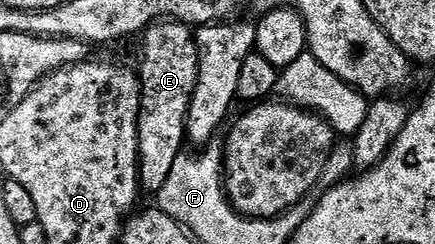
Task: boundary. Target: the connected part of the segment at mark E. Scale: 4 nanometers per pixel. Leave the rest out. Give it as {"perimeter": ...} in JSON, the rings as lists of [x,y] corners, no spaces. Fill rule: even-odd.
{"perimeter":[[[163,20],[157,24],[151,24],[146,29],[142,40],[142,65],[137,65],[136,71],[138,79],[142,82],[142,105],[138,115],[138,182],[143,193],[150,192],[156,194],[168,182],[168,174],[172,174],[172,166],[176,166],[176,158],[183,155],[182,144],[187,143],[186,138],[186,119],[188,118],[188,106],[192,102],[192,90],[196,90],[196,78],[198,77],[198,47],[194,41],[194,32],[191,25],[182,24],[179,20]]]}

